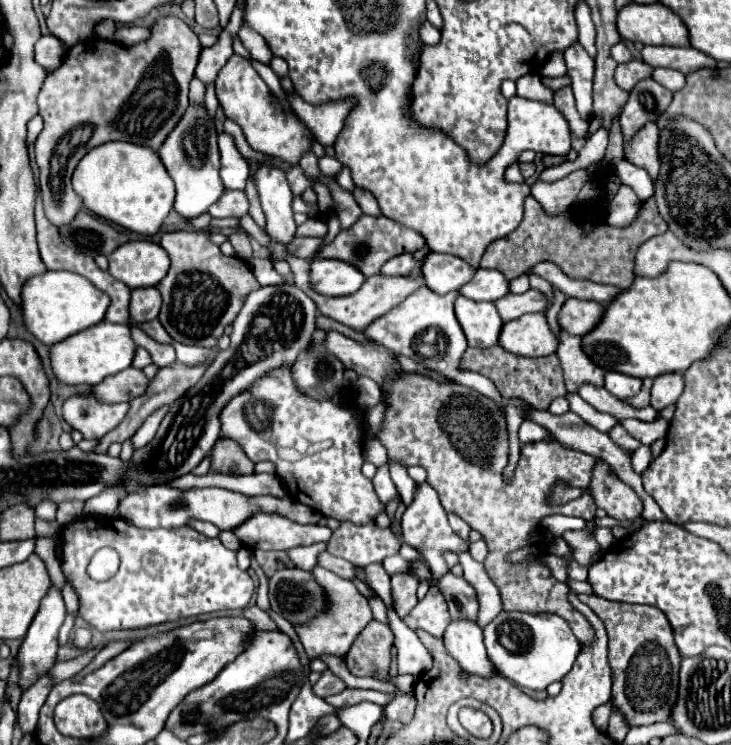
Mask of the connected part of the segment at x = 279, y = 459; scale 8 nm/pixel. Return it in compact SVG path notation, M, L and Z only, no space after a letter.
M276 368L272 376L262 376L260 380L252 382L248 392L234 396L220 412L220 438L234 440L242 446L244 454L256 464L268 460L276 466L276 476L286 484L288 494L318 510L324 516L336 520L350 520L354 524L366 524L374 520L384 506L380 504L372 482L362 474L362 422L364 422L364 408L358 404L334 404L332 400L316 400L296 388L292 380L290 368Z

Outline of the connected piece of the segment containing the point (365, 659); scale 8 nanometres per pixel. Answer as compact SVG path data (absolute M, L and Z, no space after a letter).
M372 620L350 652L346 654L346 666L354 676L370 676L376 680L386 680L390 672L390 650L392 650L392 630L378 620Z

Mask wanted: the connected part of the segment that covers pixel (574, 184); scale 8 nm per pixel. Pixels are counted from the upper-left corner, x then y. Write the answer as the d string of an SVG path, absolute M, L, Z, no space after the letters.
M574 170L566 178L560 178L556 182L538 180L532 186L530 194L540 202L540 206L546 208L548 216L556 216L576 202L576 196L586 184L586 180L588 180L586 170Z

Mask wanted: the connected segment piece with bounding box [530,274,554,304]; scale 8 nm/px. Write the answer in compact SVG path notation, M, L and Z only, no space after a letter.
M530 274L530 286L536 288L536 290L540 290L540 292L544 292L548 296L548 304L552 304L552 298L554 298L552 296L552 288L550 288L550 284L544 278L540 278L536 274Z

